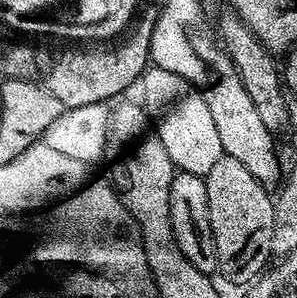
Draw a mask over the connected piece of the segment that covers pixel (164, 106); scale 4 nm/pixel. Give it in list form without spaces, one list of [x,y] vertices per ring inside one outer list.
[[[159,73],[149,76],[148,88],[144,91],[143,114],[150,129],[158,137],[158,145],[162,145],[162,153],[169,168],[172,171],[203,176],[222,153],[216,122],[210,109],[206,109],[206,101],[202,101],[194,88],[178,77]]]

